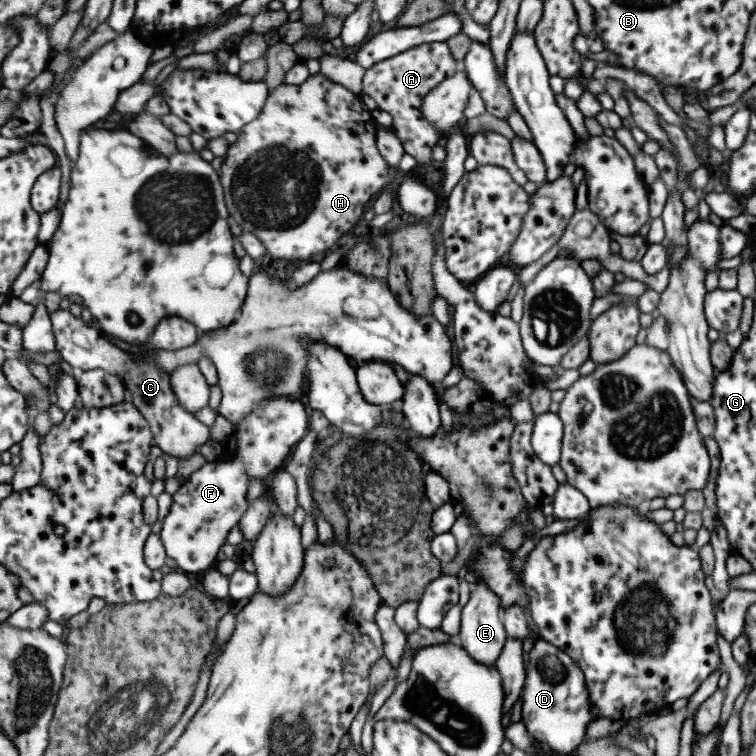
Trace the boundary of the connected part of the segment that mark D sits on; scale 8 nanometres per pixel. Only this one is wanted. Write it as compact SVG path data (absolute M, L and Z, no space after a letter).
M548 640L535 643L529 655L522 721L538 741L555 748L560 754L572 754L585 740L590 723L598 719L595 718L586 676L569 654Z

